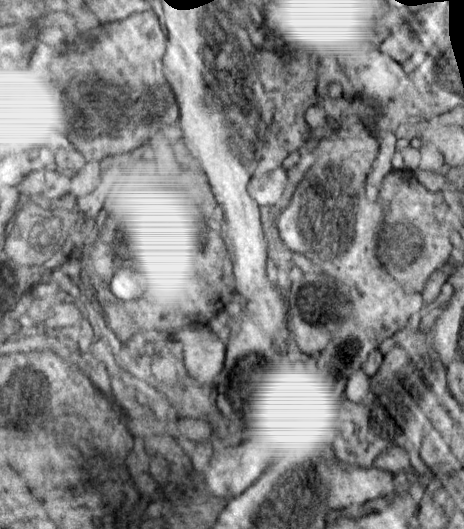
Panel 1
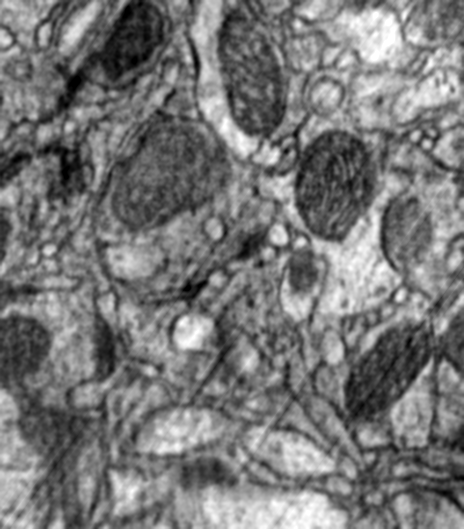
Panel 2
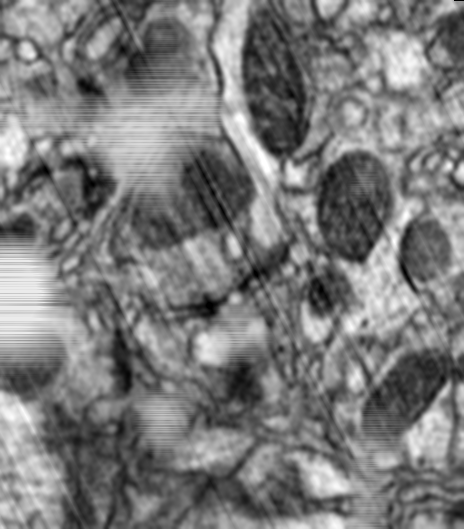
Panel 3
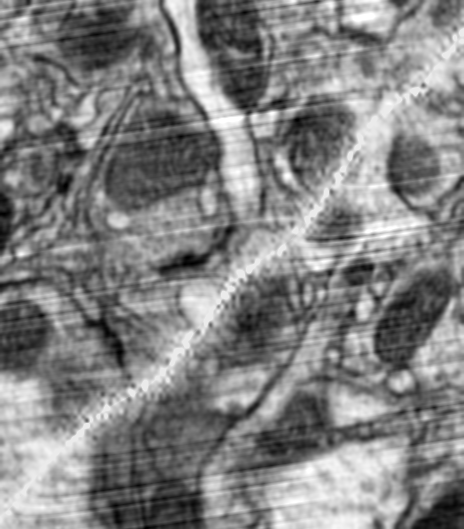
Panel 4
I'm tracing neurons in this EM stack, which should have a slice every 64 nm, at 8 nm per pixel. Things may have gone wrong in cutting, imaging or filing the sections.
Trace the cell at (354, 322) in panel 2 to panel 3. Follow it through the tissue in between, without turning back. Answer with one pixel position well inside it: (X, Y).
(370, 362)

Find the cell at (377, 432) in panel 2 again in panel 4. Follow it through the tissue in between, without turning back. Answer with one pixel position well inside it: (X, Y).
(402, 384)

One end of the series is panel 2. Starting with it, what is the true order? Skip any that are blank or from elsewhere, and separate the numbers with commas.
2, 3, 4, 1

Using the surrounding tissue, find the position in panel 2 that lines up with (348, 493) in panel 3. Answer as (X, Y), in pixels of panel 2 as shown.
(332, 473)

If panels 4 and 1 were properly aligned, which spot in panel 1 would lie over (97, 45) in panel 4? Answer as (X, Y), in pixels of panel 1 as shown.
(99, 112)

